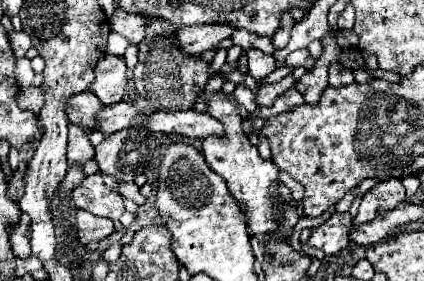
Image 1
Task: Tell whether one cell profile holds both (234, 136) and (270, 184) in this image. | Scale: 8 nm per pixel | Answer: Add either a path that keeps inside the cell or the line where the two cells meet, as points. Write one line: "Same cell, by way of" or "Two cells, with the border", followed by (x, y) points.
Same cell, by way of (231, 164)

